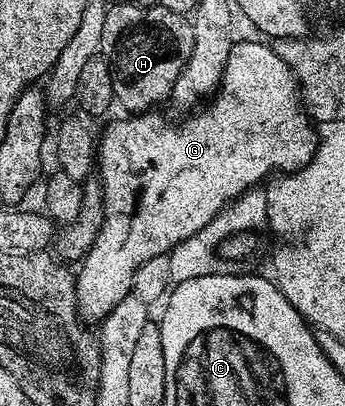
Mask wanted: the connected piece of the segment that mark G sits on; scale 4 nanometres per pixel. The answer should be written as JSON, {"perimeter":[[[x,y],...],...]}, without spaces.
{"perimeter":[[[239,40],[234,44],[217,93],[205,107],[183,117],[186,118],[174,126],[158,111],[126,115],[123,121],[112,122],[103,131],[102,138],[97,138],[96,173],[102,178],[106,218],[96,235],[96,243],[76,269],[78,313],[87,323],[102,322],[114,305],[132,293],[134,273],[139,265],[153,257],[167,256],[227,204],[245,191],[261,186],[271,175],[302,169],[318,146],[318,134],[304,112],[300,86],[293,71],[273,47],[258,41]]]}

